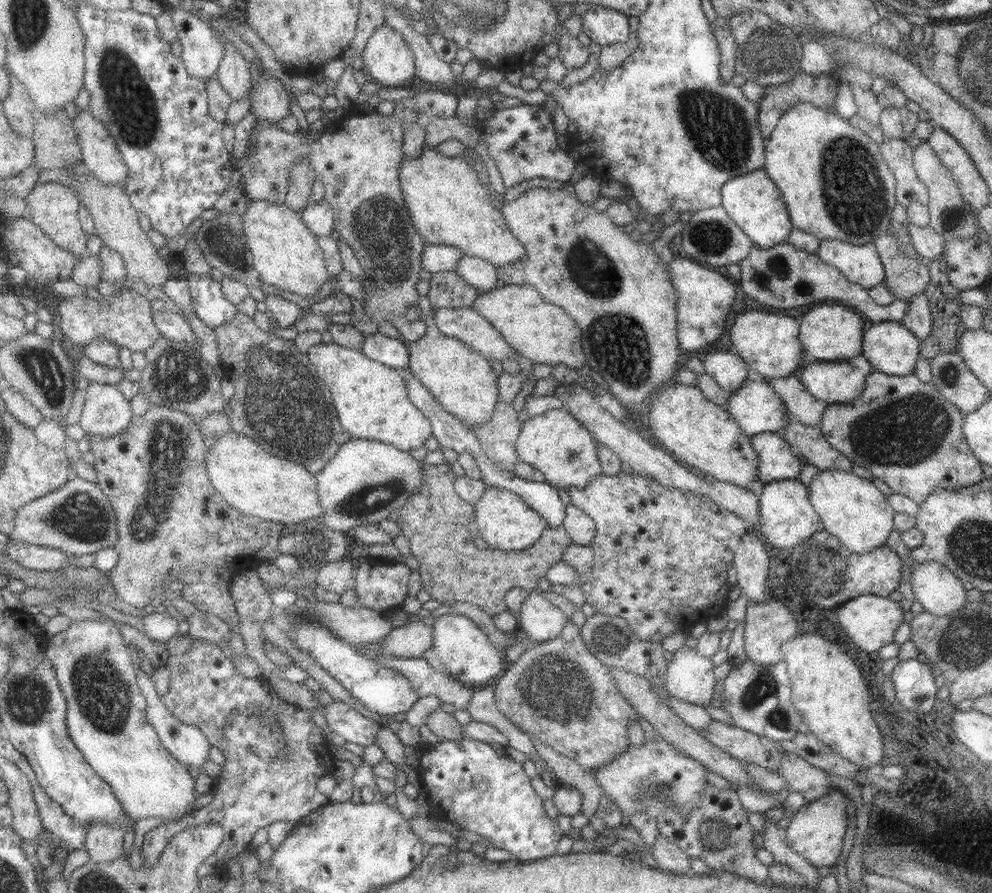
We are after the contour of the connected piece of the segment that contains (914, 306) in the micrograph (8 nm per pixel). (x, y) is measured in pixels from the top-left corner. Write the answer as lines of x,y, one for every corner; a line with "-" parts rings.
924,293
911,296
907,299
907,311
901,323
924,341
932,332
932,315
929,300

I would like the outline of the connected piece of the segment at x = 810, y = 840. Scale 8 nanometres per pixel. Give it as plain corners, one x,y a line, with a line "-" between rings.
835,787
818,800
807,801
804,807
791,816
792,822
787,829
786,838
788,845
814,867
830,868
836,866
839,861
848,824
846,811
848,797

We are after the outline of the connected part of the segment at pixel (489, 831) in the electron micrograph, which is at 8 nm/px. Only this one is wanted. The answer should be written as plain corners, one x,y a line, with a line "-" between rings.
445,739
441,743
423,745
419,749
417,764
425,775
425,790
434,797
436,804
442,806
446,817
458,829
473,831
483,835
498,849
514,853
518,860
528,861
554,857
558,852
560,840
564,838
562,826
557,818
550,818
544,800
532,786
532,777
520,762
506,754
502,756
489,742
464,739
453,741

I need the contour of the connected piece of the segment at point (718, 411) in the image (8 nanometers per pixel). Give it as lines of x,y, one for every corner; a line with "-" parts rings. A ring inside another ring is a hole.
668,384
652,395
652,402
648,407
649,427
647,434
659,439
664,448
684,465
698,474
712,479
750,489
750,485
757,482
759,456
752,446
752,436
746,434
742,427
732,418
726,409
707,400
702,390
697,386
682,386
682,384

